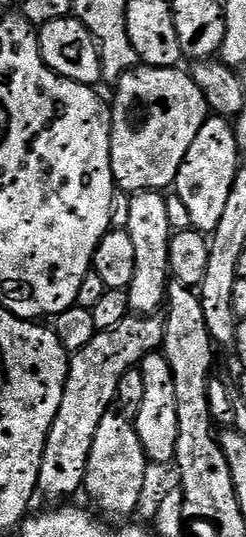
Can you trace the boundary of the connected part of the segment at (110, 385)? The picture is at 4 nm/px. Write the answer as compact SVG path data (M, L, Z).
M129 314L118 326L105 332L97 332L95 338L86 342L82 350L78 350L68 362L68 377L62 394L62 406L58 406L58 414L54 418L54 426L50 426L50 434L46 438L46 446L42 454L42 466L38 474L36 491L42 497L52 502L64 502L67 496L84 488L84 475L87 472L87 463L90 462L90 448L94 443L95 434L103 416L113 407L116 400L116 391L122 378L150 352L164 347L164 320L159 315L149 314L138 316Z

